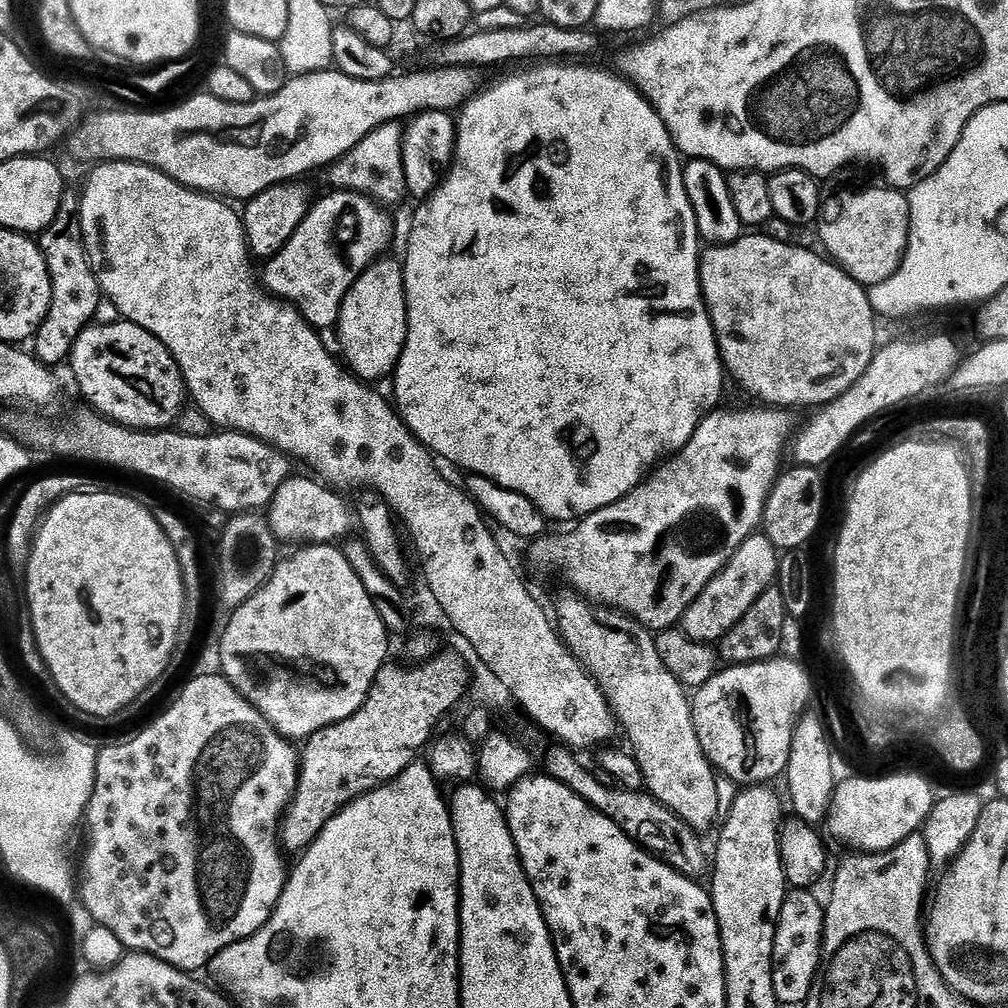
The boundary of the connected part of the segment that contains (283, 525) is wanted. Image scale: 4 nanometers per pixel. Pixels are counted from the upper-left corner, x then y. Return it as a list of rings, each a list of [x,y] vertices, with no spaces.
[[[295,475],[284,483],[276,492],[266,515],[272,531],[281,541],[304,540],[305,545],[332,544],[340,542],[344,535],[354,528],[354,512],[348,509],[348,504],[327,483],[319,479],[303,480]]]

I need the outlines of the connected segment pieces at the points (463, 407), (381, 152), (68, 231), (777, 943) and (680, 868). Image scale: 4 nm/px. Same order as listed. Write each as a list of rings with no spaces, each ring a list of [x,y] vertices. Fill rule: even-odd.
[[[540,62],[540,63],[537,63],[537,64],[536,64],[536,65],[535,65],[535,66],[537,66],[537,68],[528,68],[528,69],[526,69],[526,70],[525,70],[525,72],[520,72],[520,73],[518,73],[518,74],[517,74],[517,76],[508,76],[508,77],[506,77],[506,78],[505,78],[505,80],[500,80],[500,81],[498,81],[498,82],[497,82],[497,84],[496,84],[496,85],[494,85],[494,86],[493,86],[493,88],[488,88],[488,89],[486,89],[486,90],[485,90],[485,92],[483,92],[483,90],[480,90],[480,91],[477,91],[477,92],[476,92],[476,93],[475,93],[475,95],[473,95],[473,96],[472,96],[472,98],[471,98],[471,99],[470,99],[470,100],[469,100],[469,101],[468,101],[468,103],[467,103],[467,104],[465,104],[465,105],[464,105],[464,107],[463,107],[463,109],[462,109],[462,111],[461,111],[461,112],[460,112],[460,113],[459,113],[459,116],[458,116],[458,127],[457,127],[457,129],[456,129],[456,154],[455,154],[455,157],[454,157],[454,159],[453,159],[453,161],[452,161],[452,163],[451,163],[451,165],[450,165],[450,167],[449,167],[449,168],[448,168],[448,169],[447,169],[447,172],[446,172],[446,175],[445,175],[445,176],[444,176],[444,177],[443,177],[443,179],[441,179],[441,180],[440,180],[440,182],[439,182],[439,183],[438,183],[438,184],[437,184],[437,186],[436,186],[436,188],[435,188],[435,189],[433,189],[433,191],[432,191],[432,192],[431,192],[431,195],[430,195],[430,196],[428,196],[428,198],[427,198],[427,199],[425,199],[425,200],[424,200],[424,201],[423,201],[423,203],[421,203],[421,204],[420,204],[420,205],[419,205],[419,207],[418,207],[418,208],[420,208],[420,207],[421,207],[421,208],[420,208],[420,209],[418,209],[418,210],[417,210],[417,212],[416,212],[416,217],[414,217],[414,218],[413,218],[413,220],[412,220],[412,224],[413,224],[413,228],[412,228],[412,233],[410,233],[410,234],[409,234],[409,236],[408,236],[408,249],[406,249],[406,250],[405,250],[405,252],[404,252],[404,256],[403,256],[403,255],[402,255],[402,267],[403,267],[403,269],[404,269],[404,293],[405,293],[405,294],[406,294],[406,306],[407,306],[407,307],[408,307],[408,333],[407,333],[407,334],[406,334],[406,346],[405,346],[405,347],[404,347],[404,349],[403,349],[403,350],[402,350],[402,354],[401,354],[401,355],[400,355],[400,361],[399,361],[399,362],[397,362],[397,363],[396,363],[396,370],[395,370],[395,373],[394,373],[394,381],[395,381],[395,380],[396,380],[396,400],[395,400],[395,399],[394,399],[394,404],[395,404],[395,407],[396,407],[396,408],[397,408],[397,409],[398,409],[398,411],[399,411],[399,413],[400,413],[400,416],[401,416],[401,417],[402,417],[402,419],[403,419],[403,420],[404,420],[404,425],[405,425],[405,426],[407,426],[407,427],[408,427],[408,428],[409,428],[409,429],[410,429],[410,431],[412,431],[412,433],[414,433],[414,435],[416,435],[416,439],[417,439],[417,440],[419,440],[419,441],[420,441],[420,443],[421,443],[421,444],[423,444],[423,445],[424,445],[424,447],[425,447],[425,448],[427,448],[427,449],[428,449],[428,451],[429,451],[429,452],[431,452],[431,453],[433,453],[433,454],[435,454],[435,455],[436,455],[436,456],[437,456],[437,457],[439,457],[439,459],[440,459],[440,460],[441,460],[441,461],[443,461],[443,460],[442,460],[442,459],[444,459],[444,460],[449,460],[449,462],[450,462],[450,463],[452,463],[452,464],[457,464],[457,466],[458,466],[458,467],[460,467],[460,468],[465,468],[465,470],[466,470],[466,471],[465,471],[465,473],[468,473],[468,474],[475,474],[475,475],[477,475],[477,476],[485,476],[485,477],[486,477],[486,478],[490,478],[490,479],[491,479],[491,480],[493,480],[493,481],[494,481],[494,482],[498,482],[498,483],[499,483],[499,484],[501,484],[501,485],[502,485],[502,486],[506,486],[506,487],[507,487],[507,488],[509,488],[509,489],[510,489],[510,490],[518,490],[518,494],[522,494],[522,495],[523,495],[523,496],[525,496],[525,497],[526,497],[526,498],[530,498],[530,502],[534,502],[534,506],[538,506],[538,507],[539,507],[539,508],[540,508],[540,509],[541,509],[541,510],[543,510],[543,511],[544,511],[544,515],[545,515],[545,516],[547,516],[547,517],[548,517],[548,519],[549,519],[549,521],[552,521],[552,522],[556,522],[556,520],[572,520],[572,521],[571,521],[571,522],[576,522],[576,521],[579,521],[579,520],[580,520],[580,519],[581,519],[581,518],[583,518],[583,517],[585,517],[585,516],[589,516],[589,514],[590,514],[590,513],[592,513],[592,512],[597,512],[597,511],[598,511],[598,510],[602,510],[602,509],[603,509],[603,508],[605,508],[605,507],[606,507],[606,506],[610,506],[610,505],[611,505],[611,504],[613,504],[613,503],[614,503],[614,502],[618,502],[618,501],[619,501],[619,500],[620,500],[620,499],[621,499],[621,498],[622,498],[622,497],[624,497],[624,495],[626,495],[626,494],[627,494],[627,492],[633,492],[633,490],[635,490],[635,489],[636,489],[636,488],[637,488],[637,487],[638,487],[638,485],[640,485],[640,483],[642,483],[642,481],[643,481],[643,480],[644,480],[644,479],[645,479],[645,476],[646,476],[646,473],[647,473],[647,472],[648,472],[648,471],[649,471],[649,470],[652,470],[652,469],[655,469],[655,468],[656,468],[656,467],[657,467],[657,465],[659,465],[659,464],[660,464],[660,463],[661,463],[661,461],[663,461],[663,460],[664,460],[664,459],[665,459],[665,458],[667,458],[667,457],[669,457],[669,456],[671,456],[671,455],[673,455],[673,454],[675,454],[675,453],[677,453],[677,452],[679,452],[679,451],[680,451],[680,449],[682,449],[682,448],[684,448],[684,447],[685,447],[685,446],[686,446],[686,442],[690,442],[690,438],[691,438],[691,437],[692,437],[692,435],[693,435],[693,434],[694,434],[694,430],[695,430],[695,429],[696,429],[696,427],[697,427],[697,426],[698,426],[698,425],[700,425],[700,421],[701,421],[701,420],[703,420],[703,419],[704,419],[704,417],[705,417],[705,416],[707,416],[707,415],[708,415],[708,413],[709,413],[709,412],[711,412],[711,411],[713,411],[713,409],[715,409],[715,408],[716,408],[716,407],[717,407],[717,405],[719,405],[719,404],[716,404],[716,403],[718,403],[718,402],[719,402],[719,400],[720,400],[720,395],[722,395],[722,394],[723,394],[723,392],[724,392],[724,380],[725,380],[725,381],[726,381],[726,369],[725,369],[725,367],[724,367],[724,365],[723,365],[723,363],[722,363],[722,361],[721,361],[721,359],[720,359],[720,345],[719,345],[719,343],[718,343],[718,341],[717,341],[717,338],[716,338],[716,331],[715,331],[715,329],[713,329],[713,328],[712,328],[712,319],[711,319],[711,317],[709,317],[709,316],[708,316],[708,307],[706,307],[706,305],[704,305],[704,291],[702,291],[702,289],[700,289],[700,257],[701,257],[701,255],[702,255],[702,241],[701,241],[701,239],[700,239],[700,231],[699,231],[699,230],[698,230],[698,226],[697,226],[697,225],[696,225],[696,215],[695,215],[695,214],[694,214],[694,210],[693,210],[693,209],[692,209],[692,207],[691,207],[691,206],[690,206],[690,205],[689,205],[689,203],[688,203],[688,191],[687,191],[687,190],[686,190],[686,186],[685,186],[685,185],[684,185],[684,183],[682,183],[682,156],[681,156],[681,153],[680,153],[680,152],[679,152],[679,151],[678,151],[678,149],[677,149],[677,146],[676,146],[676,144],[675,144],[675,143],[674,143],[674,141],[673,141],[673,140],[672,140],[672,135],[670,135],[670,133],[668,133],[668,127],[667,127],[667,126],[665,126],[665,125],[664,125],[664,120],[663,120],[663,118],[662,118],[662,117],[660,117],[660,115],[658,115],[658,114],[657,114],[657,113],[656,113],[656,109],[655,109],[655,108],[654,108],[654,107],[653,107],[653,105],[652,105],[652,103],[651,103],[651,101],[649,101],[649,100],[648,100],[648,99],[647,99],[647,97],[645,97],[645,96],[644,96],[644,93],[643,93],[643,92],[641,92],[641,91],[640,91],[640,89],[639,89],[639,88],[637,88],[637,87],[636,87],[636,85],[635,85],[635,84],[633,84],[633,83],[632,83],[632,81],[631,81],[631,80],[629,80],[629,79],[627,79],[627,78],[625,78],[625,77],[624,77],[624,76],[623,76],[623,75],[620,75],[620,74],[617,74],[617,76],[615,76],[615,74],[614,74],[614,73],[612,73],[612,72],[603,72],[603,70],[602,70],[602,69],[600,69],[600,68],[583,68],[583,66],[582,66],[582,65],[580,65],[580,64],[583,64],[583,63],[580,63],[580,62]]]
[[[399,123],[383,124],[378,126],[378,130],[362,138],[362,142],[354,146],[354,150],[331,165],[327,173],[331,187],[342,192],[358,192],[384,206],[400,204],[406,200],[409,193],[403,162],[404,131]]]
[[[72,186],[65,187],[58,214],[54,214],[54,222],[50,222],[50,226],[38,236],[40,252],[44,256],[52,283],[52,301],[34,337],[34,355],[40,363],[49,366],[57,366],[63,360],[65,363],[71,357],[72,348],[80,335],[96,320],[96,311],[102,299],[98,273],[92,269],[81,239],[80,198],[81,193],[77,189],[75,192]]]
[[[792,890],[787,893],[784,897],[784,905],[782,906],[782,910],[778,914],[778,918],[776,919],[776,937],[774,938],[774,954],[772,955],[772,977],[774,978],[774,994],[776,995],[777,1001],[781,1005],[784,1004],[800,1004],[803,1005],[805,1001],[808,999],[808,995],[812,992],[812,983],[816,980],[816,972],[820,968],[820,947],[822,946],[822,942],[824,941],[824,910],[825,905],[823,903],[820,904],[818,901],[812,897],[813,893],[808,890]]]
[[[560,750],[552,756],[549,776],[562,782],[567,788],[574,790],[592,808],[610,817],[626,835],[644,847],[648,852],[657,855],[664,863],[670,865],[676,872],[682,873],[695,880],[707,877],[711,869],[710,856],[704,853],[702,842],[695,829],[681,819],[676,812],[670,811],[664,804],[652,796],[651,793],[636,790],[622,790],[604,784],[596,778],[588,769],[583,768],[575,760],[573,753],[568,750]]]

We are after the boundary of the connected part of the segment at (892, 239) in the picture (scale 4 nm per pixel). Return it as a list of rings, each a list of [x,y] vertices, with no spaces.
[[[891,186],[883,187],[846,197],[832,220],[818,228],[823,251],[865,286],[886,282],[900,269],[904,251],[908,249],[908,197]]]

